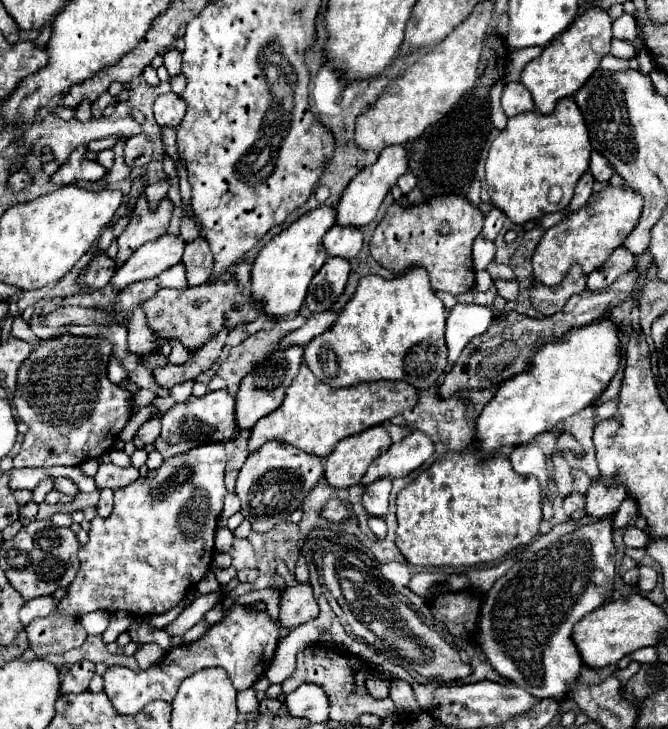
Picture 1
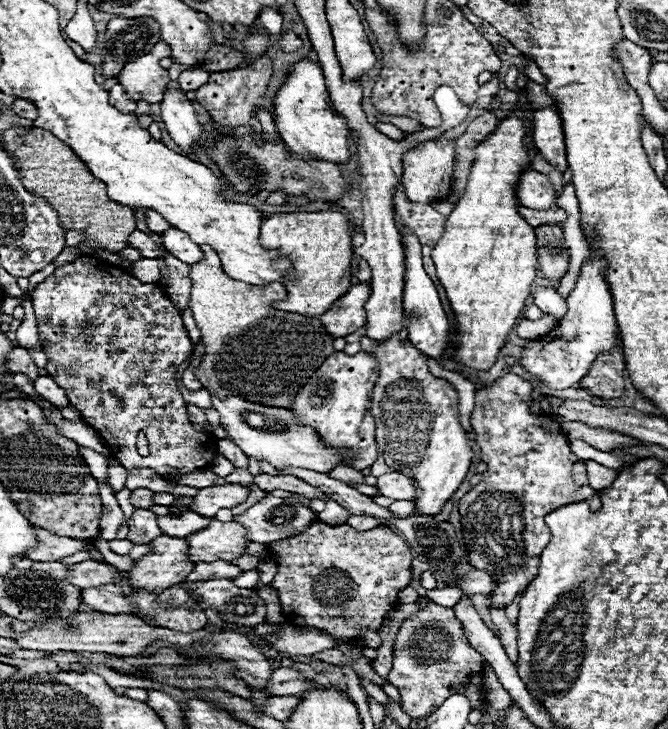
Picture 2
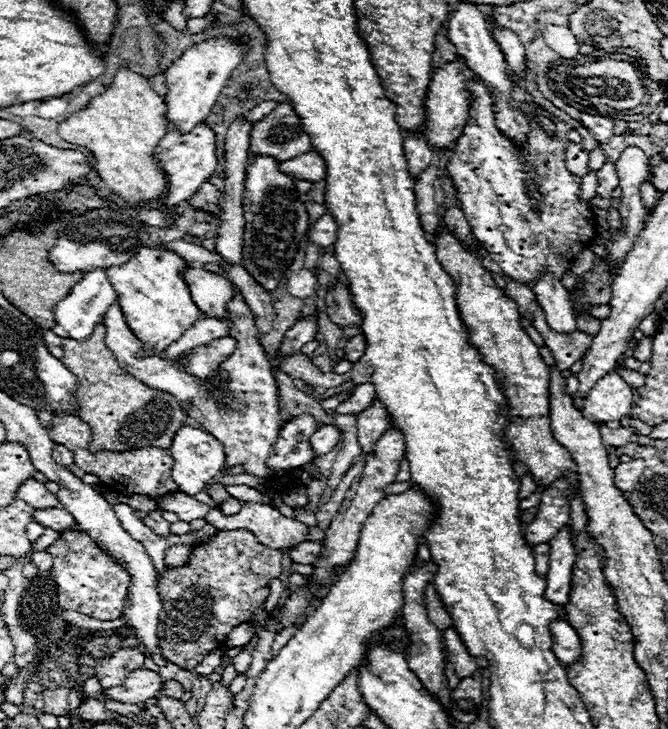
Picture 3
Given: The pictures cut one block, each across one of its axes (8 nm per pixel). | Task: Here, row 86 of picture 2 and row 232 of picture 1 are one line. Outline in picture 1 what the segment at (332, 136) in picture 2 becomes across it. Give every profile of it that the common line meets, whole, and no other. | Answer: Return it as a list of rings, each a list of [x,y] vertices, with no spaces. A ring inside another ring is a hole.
[[[332,206],[308,210],[260,250],[252,266],[252,296],[264,304],[264,312],[282,318],[284,314],[298,312],[302,308],[310,280],[328,260],[322,238],[334,224],[336,210]]]

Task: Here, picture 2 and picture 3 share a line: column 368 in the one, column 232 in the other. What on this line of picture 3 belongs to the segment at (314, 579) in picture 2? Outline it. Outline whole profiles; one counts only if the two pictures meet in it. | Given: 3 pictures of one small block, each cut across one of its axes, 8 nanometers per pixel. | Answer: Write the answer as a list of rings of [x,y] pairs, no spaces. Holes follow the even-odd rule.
[[[218,532],[216,538],[200,544],[192,550],[188,564],[182,568],[168,568],[160,580],[158,594],[162,602],[160,624],[158,624],[158,644],[160,654],[180,666],[182,670],[194,670],[206,654],[216,650],[226,636],[242,622],[250,618],[250,614],[266,602],[270,594],[270,580],[282,574],[282,552],[274,548],[264,548],[252,536],[252,532]]]

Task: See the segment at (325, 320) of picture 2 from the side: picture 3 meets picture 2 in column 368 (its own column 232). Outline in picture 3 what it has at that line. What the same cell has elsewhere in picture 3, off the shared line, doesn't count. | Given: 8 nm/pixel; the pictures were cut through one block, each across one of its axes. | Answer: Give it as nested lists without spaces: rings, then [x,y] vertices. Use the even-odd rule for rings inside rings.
[[[188,266],[182,272],[182,278],[192,292],[192,300],[196,300],[196,306],[202,312],[216,318],[226,318],[226,304],[236,294],[230,280],[194,266]]]

